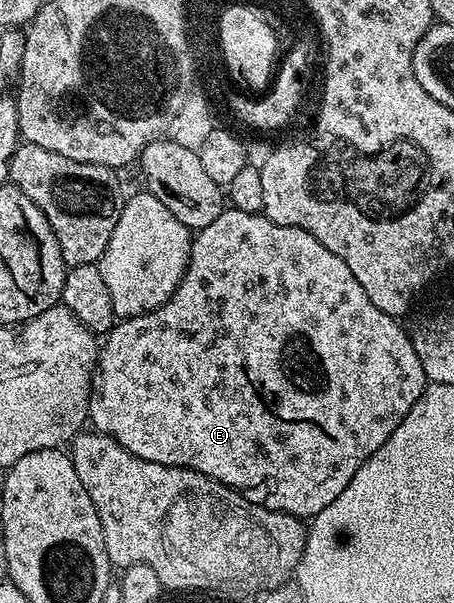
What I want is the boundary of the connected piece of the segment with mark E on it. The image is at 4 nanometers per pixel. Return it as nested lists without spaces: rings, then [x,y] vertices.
[[[227,207],[216,218],[216,222],[208,222],[208,226],[197,229],[196,235],[190,242],[190,261],[186,267],[186,273],[176,286],[172,298],[168,298],[168,302],[164,302],[164,306],[160,306],[148,314],[140,314],[127,320],[119,319],[114,327],[105,333],[98,350],[98,362],[94,366],[94,373],[90,379],[90,414],[88,420],[93,431],[103,432],[104,435],[120,442],[120,446],[124,446],[124,450],[144,458],[148,462],[160,462],[164,466],[180,466],[188,470],[196,470],[224,486],[235,488],[237,492],[247,496],[253,504],[264,506],[270,512],[287,512],[289,516],[312,518],[316,514],[320,514],[320,510],[324,510],[324,506],[332,506],[332,502],[336,502],[336,498],[340,498],[344,486],[348,486],[348,482],[352,482],[352,474],[356,474],[356,470],[360,470],[360,466],[364,466],[367,458],[376,454],[376,450],[380,450],[380,446],[384,446],[384,442],[388,442],[392,430],[396,430],[396,426],[400,426],[400,422],[406,417],[408,410],[420,398],[422,391],[428,387],[424,366],[420,366],[420,358],[414,349],[411,333],[409,331],[406,333],[398,324],[401,323],[395,317],[384,314],[384,310],[378,309],[377,306],[372,306],[372,298],[368,298],[368,294],[364,294],[364,286],[360,286],[360,282],[356,282],[356,278],[352,278],[352,270],[348,270],[348,266],[344,266],[344,258],[336,258],[336,254],[332,254],[332,250],[328,250],[328,246],[321,244],[315,236],[310,235],[302,228],[280,226],[269,220],[264,214]]]

